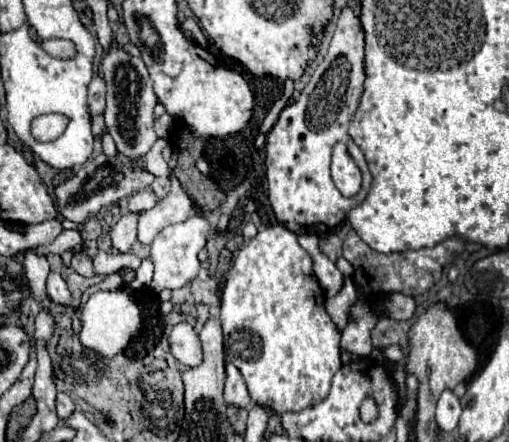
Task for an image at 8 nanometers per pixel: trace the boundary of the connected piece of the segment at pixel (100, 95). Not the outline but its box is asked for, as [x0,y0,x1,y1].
[88,76,106,116]

